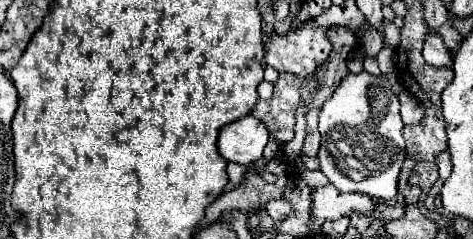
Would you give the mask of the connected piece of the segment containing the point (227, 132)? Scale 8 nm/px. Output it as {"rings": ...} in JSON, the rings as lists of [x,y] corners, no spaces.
{"rings":[[[247,114],[221,128],[217,146],[219,154],[225,160],[237,164],[251,164],[261,158],[267,142],[269,142],[267,126],[259,118]]]}

